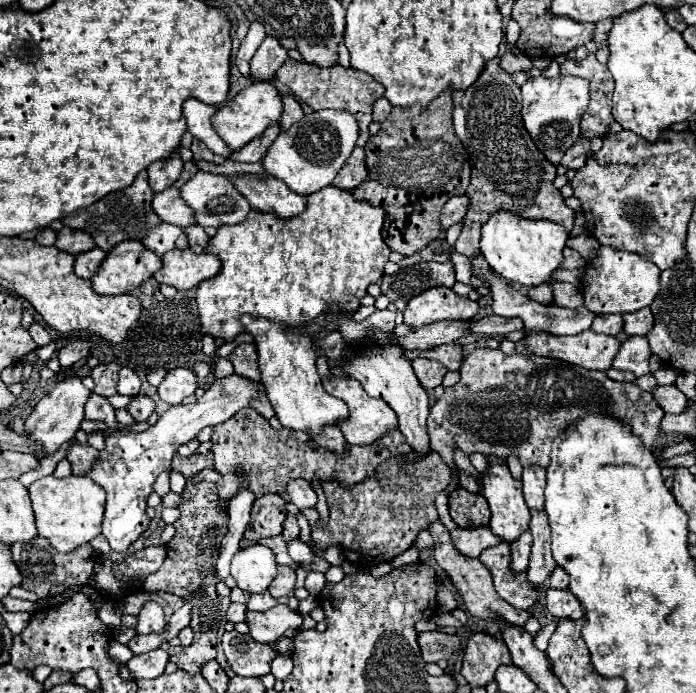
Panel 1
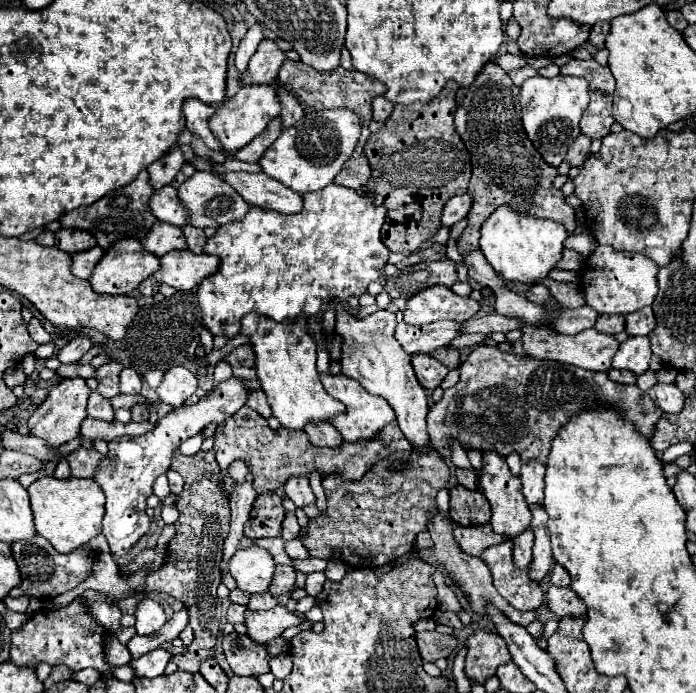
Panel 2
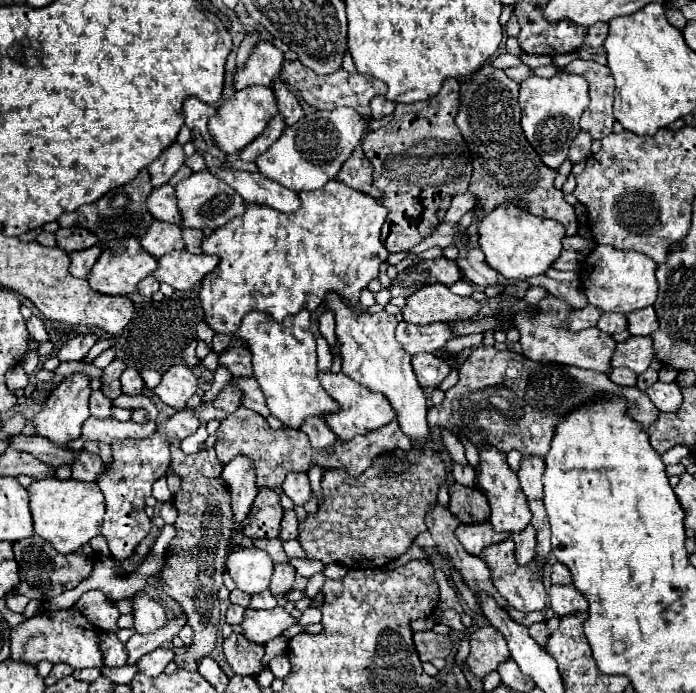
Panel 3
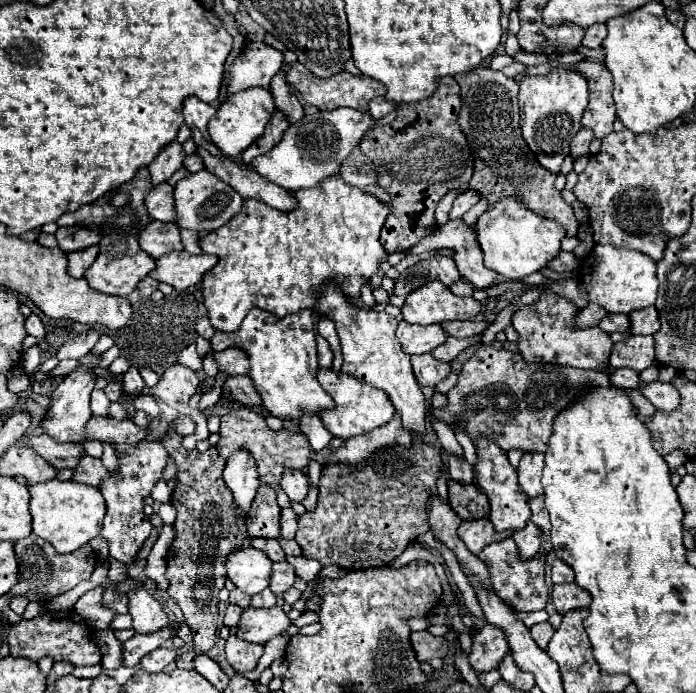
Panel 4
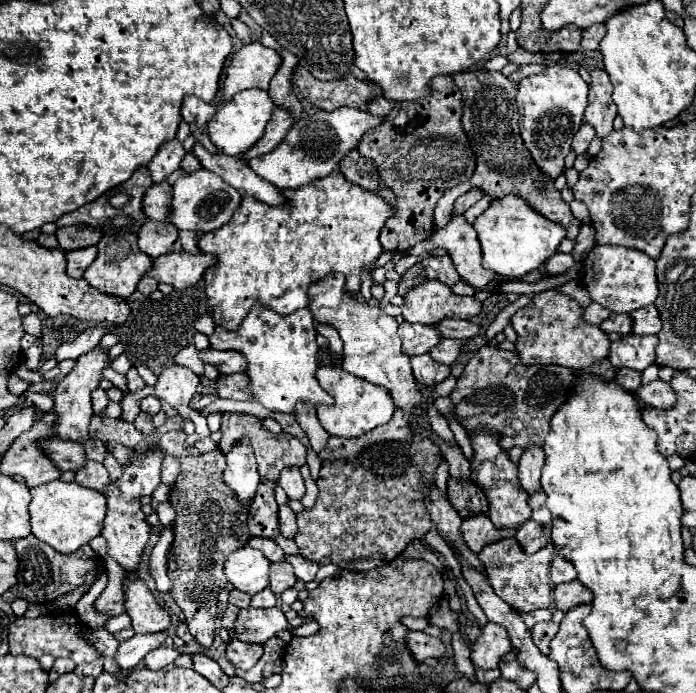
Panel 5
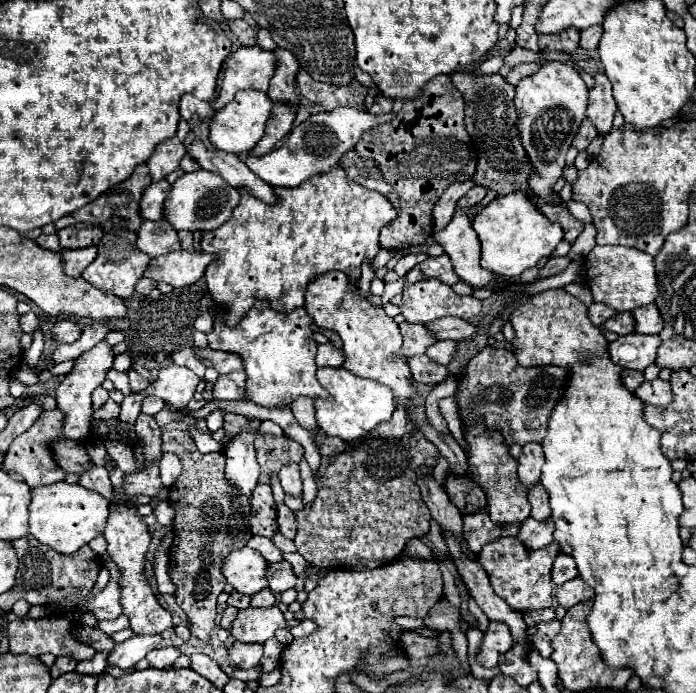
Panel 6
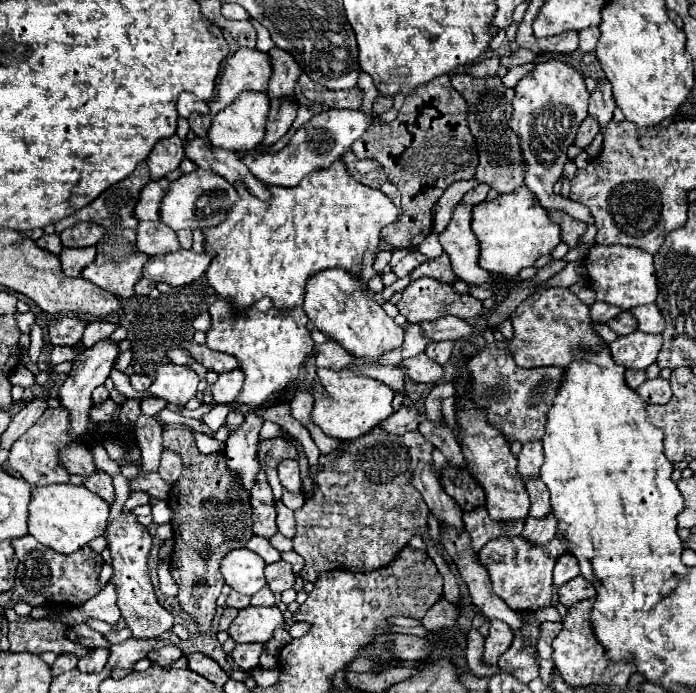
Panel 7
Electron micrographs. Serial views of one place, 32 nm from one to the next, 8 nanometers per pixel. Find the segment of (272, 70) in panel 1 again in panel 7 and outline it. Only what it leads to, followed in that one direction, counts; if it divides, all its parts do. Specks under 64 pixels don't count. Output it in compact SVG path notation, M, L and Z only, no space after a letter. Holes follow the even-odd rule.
M238 48L224 64L218 94L208 102L210 114L224 110L240 92L266 92L270 76L272 66L268 54L250 48Z

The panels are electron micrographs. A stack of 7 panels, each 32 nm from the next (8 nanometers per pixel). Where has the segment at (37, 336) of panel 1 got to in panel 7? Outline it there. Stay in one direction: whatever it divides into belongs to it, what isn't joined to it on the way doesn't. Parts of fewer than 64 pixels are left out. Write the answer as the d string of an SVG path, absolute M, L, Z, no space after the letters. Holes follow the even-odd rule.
M16 312L16 324L18 324L20 332L28 334L28 332L30 332L30 326L34 324L34 314L32 314L32 312L26 312L26 314Z

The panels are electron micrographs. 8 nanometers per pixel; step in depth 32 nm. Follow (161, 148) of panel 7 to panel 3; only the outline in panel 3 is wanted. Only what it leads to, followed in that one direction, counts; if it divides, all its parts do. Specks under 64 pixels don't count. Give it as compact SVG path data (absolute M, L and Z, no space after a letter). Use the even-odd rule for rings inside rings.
M178 142L170 144L166 152L162 152L150 166L148 166L148 172L152 176L152 186L158 188L162 184L166 184L178 170L180 166L184 164L184 150Z

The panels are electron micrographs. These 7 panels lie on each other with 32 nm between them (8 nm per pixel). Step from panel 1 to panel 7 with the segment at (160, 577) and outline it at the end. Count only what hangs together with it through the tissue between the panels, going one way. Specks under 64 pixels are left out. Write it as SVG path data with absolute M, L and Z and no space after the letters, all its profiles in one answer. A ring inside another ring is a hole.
M166 428L164 448L176 450L182 458L182 476L172 486L168 504L174 510L174 552L170 562L170 572L180 586L178 602L194 616L194 622L202 632L210 630L210 622L216 612L216 598L224 586L220 574L220 560L234 548L244 548L252 538L252 512L250 494L232 480L228 472L224 452L202 454L194 442L194 432L190 428Z

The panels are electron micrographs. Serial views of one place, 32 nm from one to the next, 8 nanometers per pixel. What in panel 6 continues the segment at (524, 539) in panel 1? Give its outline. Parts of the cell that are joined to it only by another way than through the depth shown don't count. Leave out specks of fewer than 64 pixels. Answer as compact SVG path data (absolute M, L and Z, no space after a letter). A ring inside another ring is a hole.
M524 520L518 538L520 538L530 550L538 550L538 548L544 548L546 544L550 544L550 542L554 540L554 538L552 538L552 532L554 532L552 520L546 520L546 522Z

